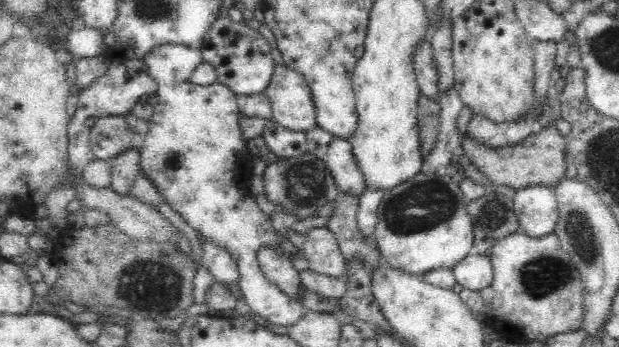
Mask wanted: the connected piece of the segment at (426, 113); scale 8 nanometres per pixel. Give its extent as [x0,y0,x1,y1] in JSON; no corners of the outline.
[418,97,440,161]

